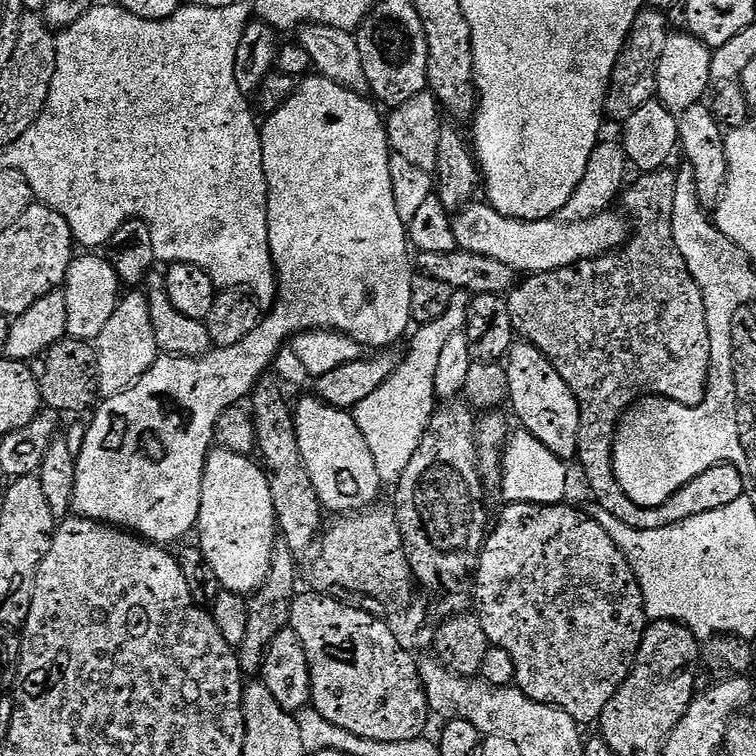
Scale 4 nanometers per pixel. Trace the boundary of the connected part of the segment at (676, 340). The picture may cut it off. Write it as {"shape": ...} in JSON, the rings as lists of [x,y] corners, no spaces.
{"shape":[[[665,166],[659,168],[656,172],[645,172],[637,175],[635,177],[637,180],[633,184],[631,181],[623,189],[622,204],[624,200],[625,206],[632,211],[630,220],[634,225],[630,232],[630,239],[624,247],[618,248],[614,252],[609,252],[606,256],[598,256],[595,260],[583,260],[580,264],[573,264],[570,268],[559,268],[553,272],[537,272],[529,275],[527,278],[521,279],[516,287],[507,293],[506,296],[513,333],[521,341],[534,345],[538,350],[542,350],[542,354],[546,354],[546,358],[552,363],[554,370],[558,370],[558,374],[562,374],[562,382],[566,382],[566,386],[570,386],[570,390],[578,402],[580,407],[580,429],[578,430],[578,446],[576,447],[575,459],[577,461],[580,460],[581,466],[584,467],[584,476],[588,479],[589,486],[592,487],[592,496],[600,503],[600,506],[598,506],[599,511],[618,518],[618,522],[622,522],[634,529],[664,529],[666,526],[677,524],[691,516],[706,514],[710,510],[718,510],[730,502],[738,502],[738,498],[745,495],[744,479],[733,464],[717,464],[716,467],[698,474],[698,478],[686,482],[686,486],[682,486],[682,490],[678,490],[673,494],[662,507],[654,508],[640,507],[636,503],[630,502],[630,498],[626,498],[624,491],[615,484],[612,474],[612,439],[616,436],[616,423],[619,422],[622,413],[634,401],[639,400],[641,396],[658,396],[666,400],[672,400],[675,404],[691,406],[701,404],[710,387],[712,343],[710,342],[708,323],[706,322],[706,306],[702,298],[702,290],[698,286],[698,282],[694,282],[694,278],[684,261],[684,256],[674,242],[674,186],[676,185],[676,172],[670,169],[671,167]]]}

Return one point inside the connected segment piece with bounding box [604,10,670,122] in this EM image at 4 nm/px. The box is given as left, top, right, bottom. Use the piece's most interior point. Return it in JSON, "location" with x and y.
{"location":[634,79]}

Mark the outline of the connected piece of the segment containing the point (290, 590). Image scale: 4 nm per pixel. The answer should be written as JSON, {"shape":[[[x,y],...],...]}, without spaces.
{"shape":[[[277,537],[274,550],[271,551],[270,572],[267,574],[266,582],[247,599],[249,619],[245,637],[237,648],[240,672],[246,678],[254,678],[263,673],[264,660],[270,643],[291,623],[293,602],[298,595],[296,560],[296,553],[290,550],[289,544],[283,537]]]}

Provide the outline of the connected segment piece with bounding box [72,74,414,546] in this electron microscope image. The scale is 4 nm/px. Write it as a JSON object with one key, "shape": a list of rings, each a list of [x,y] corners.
{"shape":[[[319,74],[309,75],[307,78],[301,79],[296,85],[296,93],[281,106],[278,111],[269,115],[263,121],[260,130],[260,141],[262,142],[262,162],[264,163],[264,173],[266,174],[266,182],[268,183],[268,233],[270,234],[270,250],[272,251],[272,261],[276,267],[276,303],[272,305],[270,311],[261,319],[260,323],[256,325],[254,330],[250,330],[250,334],[246,334],[246,338],[242,338],[242,342],[238,342],[235,346],[226,346],[225,348],[213,347],[211,352],[207,352],[204,356],[170,356],[167,354],[161,355],[156,361],[156,365],[146,373],[134,386],[130,386],[122,394],[117,396],[109,396],[95,409],[96,417],[92,420],[92,425],[88,428],[88,433],[84,436],[84,441],[81,442],[80,448],[78,444],[78,455],[76,458],[76,481],[74,482],[74,502],[72,503],[72,512],[77,516],[85,516],[88,520],[98,520],[101,524],[111,524],[115,527],[125,529],[135,535],[143,536],[145,540],[151,540],[153,544],[161,546],[172,546],[175,540],[180,540],[188,531],[193,531],[196,528],[196,519],[200,513],[200,499],[202,498],[202,478],[204,477],[204,464],[208,460],[208,453],[214,444],[214,437],[216,435],[216,423],[222,413],[228,408],[237,407],[241,402],[247,401],[252,395],[252,388],[259,382],[265,379],[268,367],[272,364],[272,359],[280,352],[280,347],[287,345],[292,337],[298,332],[306,332],[309,330],[327,330],[329,332],[341,332],[342,335],[350,337],[351,340],[357,340],[359,344],[364,345],[368,350],[384,350],[392,344],[395,340],[400,340],[404,336],[404,331],[410,328],[412,324],[412,315],[410,314],[410,290],[412,289],[412,277],[414,275],[414,260],[410,253],[410,241],[408,239],[408,230],[406,225],[402,222],[402,218],[398,218],[398,210],[394,207],[394,186],[390,186],[390,162],[388,161],[390,149],[388,146],[388,130],[382,116],[376,113],[377,105],[371,99],[365,98],[359,92],[351,92],[349,88],[342,87],[338,82],[330,82],[325,76]]]}

